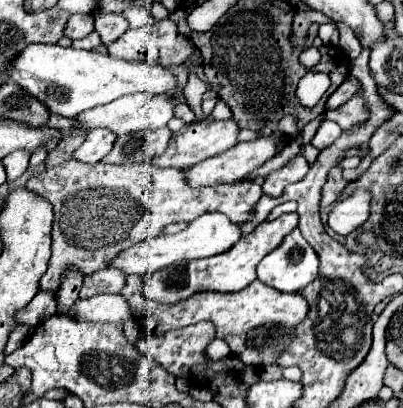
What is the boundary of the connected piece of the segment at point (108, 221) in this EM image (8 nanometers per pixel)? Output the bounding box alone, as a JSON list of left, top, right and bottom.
[28,160,262,292]

